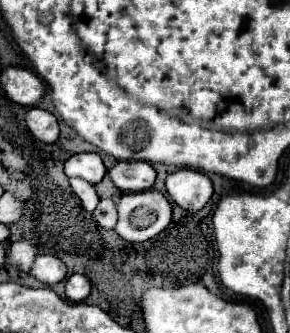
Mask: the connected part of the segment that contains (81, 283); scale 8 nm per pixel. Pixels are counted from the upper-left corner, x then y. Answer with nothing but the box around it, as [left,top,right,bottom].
[66,274,90,302]

